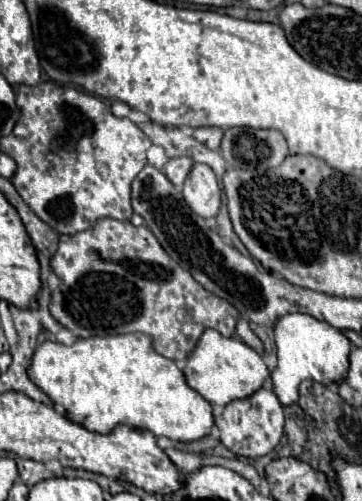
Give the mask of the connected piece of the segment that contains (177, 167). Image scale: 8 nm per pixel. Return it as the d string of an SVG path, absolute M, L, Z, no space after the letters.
M183 156L183 158L171 158L171 160L165 164L165 174L167 174L167 178L169 178L177 188L181 188L181 186L183 186L183 180L185 180L185 176L189 174L189 170L191 170L193 164L195 164L195 162L193 162L191 158L187 158L187 156Z

